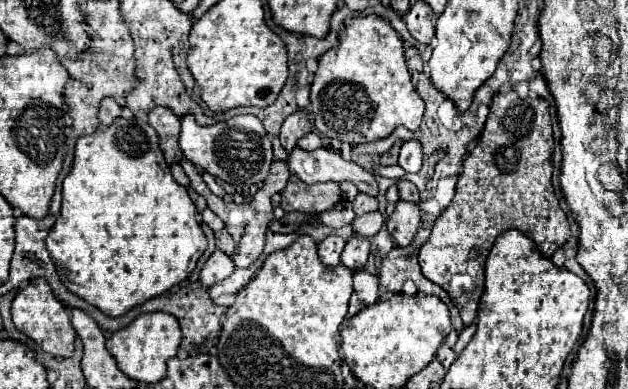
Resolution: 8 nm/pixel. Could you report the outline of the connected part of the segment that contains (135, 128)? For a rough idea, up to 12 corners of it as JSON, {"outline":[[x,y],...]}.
{"outline":[[155,129],[83,135],[47,251],[107,317],[207,249]]}

